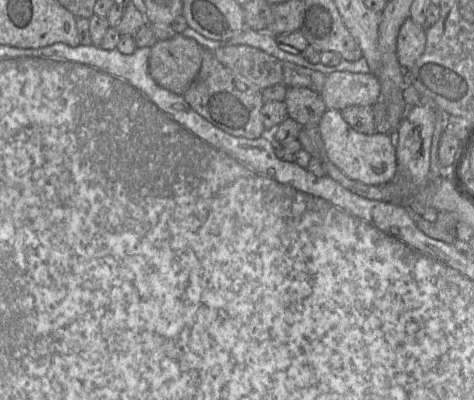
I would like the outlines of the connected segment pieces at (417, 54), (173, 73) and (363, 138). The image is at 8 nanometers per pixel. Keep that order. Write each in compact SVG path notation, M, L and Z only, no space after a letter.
M407 18L401 26L397 38L397 57L405 71L413 68L422 56L426 42L426 30L411 18Z
M175 34L151 47L148 72L162 88L183 96L196 79L205 48L194 39Z
M327 109L319 122L327 157L353 180L367 185L386 185L398 173L396 145L393 134L364 134L352 128L344 119L341 110Z

